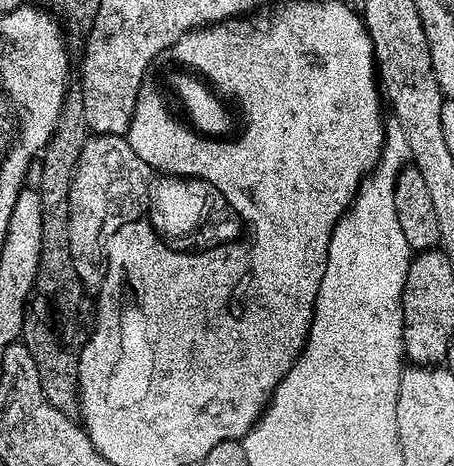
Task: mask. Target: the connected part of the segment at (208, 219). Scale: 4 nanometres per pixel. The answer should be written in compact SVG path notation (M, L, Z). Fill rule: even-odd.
M141 156L137 160L143 161L143 167L147 169L148 188L143 191L139 212L110 233L106 244L107 258L111 255L111 241L115 241L127 225L147 225L147 229L151 229L151 237L155 237L163 249L179 253L179 257L203 257L203 253L215 253L215 249L231 249L235 245L249 243L247 217L242 217L239 209L231 206L231 197L227 197L211 177L175 173L175 169L151 165L151 161Z

